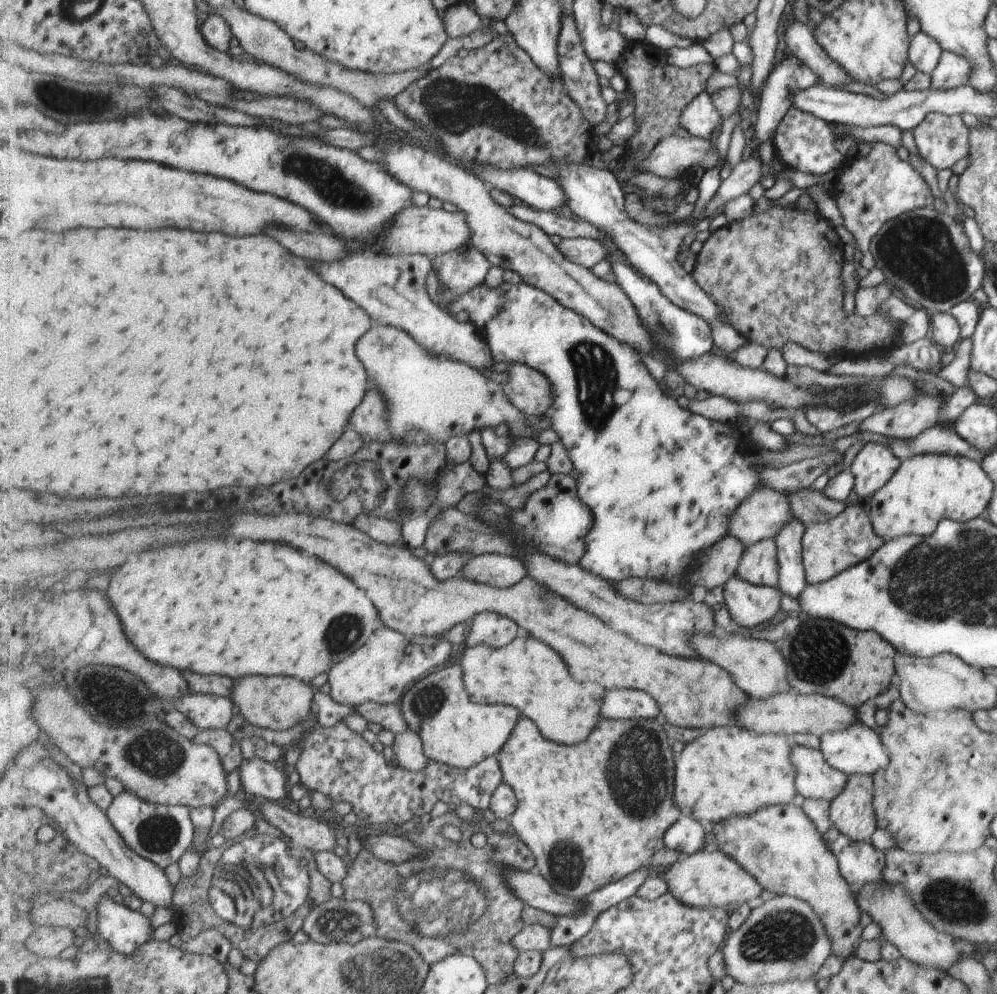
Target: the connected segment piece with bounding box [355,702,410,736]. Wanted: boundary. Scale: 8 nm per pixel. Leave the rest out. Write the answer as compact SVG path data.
M364 702L355 707L355 711L368 722L381 724L383 728L395 736L410 729L399 703L381 705L374 702Z

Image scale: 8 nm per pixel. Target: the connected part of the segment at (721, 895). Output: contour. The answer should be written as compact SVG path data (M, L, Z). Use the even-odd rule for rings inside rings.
M716 849L680 856L661 873L669 884L668 894L673 894L689 908L727 908L729 912L733 912L749 900L759 898L763 889L751 873Z

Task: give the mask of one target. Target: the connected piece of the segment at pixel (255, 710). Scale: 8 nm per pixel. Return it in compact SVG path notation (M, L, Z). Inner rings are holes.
M245 676L235 679L231 699L237 704L238 712L249 722L260 728L273 731L289 731L307 720L315 710L313 687L294 677L285 676Z

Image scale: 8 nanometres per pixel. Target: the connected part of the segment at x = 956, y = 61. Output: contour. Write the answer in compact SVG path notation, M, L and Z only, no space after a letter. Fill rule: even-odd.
M942 51L937 65L930 73L929 88L951 90L965 85L967 78L969 78L969 72L971 72L971 66L965 58L949 51Z

